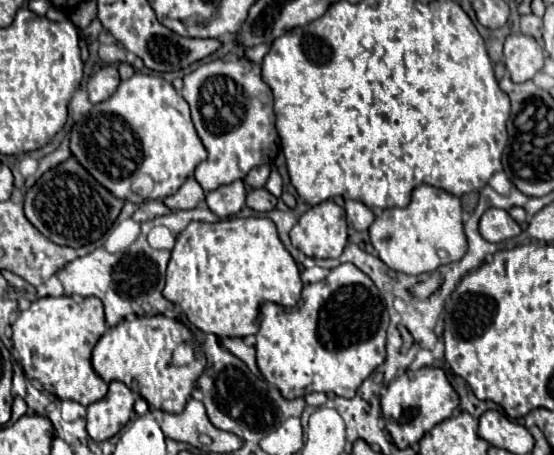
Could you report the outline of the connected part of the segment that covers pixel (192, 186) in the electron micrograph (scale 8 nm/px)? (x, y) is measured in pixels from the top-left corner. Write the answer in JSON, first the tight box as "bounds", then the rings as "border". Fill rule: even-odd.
{"bounds":[164,177,206,209],"border":[[[188,177],[174,195],[164,199],[164,205],[168,209],[194,209],[200,201],[204,201],[204,197],[206,195],[204,195],[202,187],[196,183],[196,179]]]}

